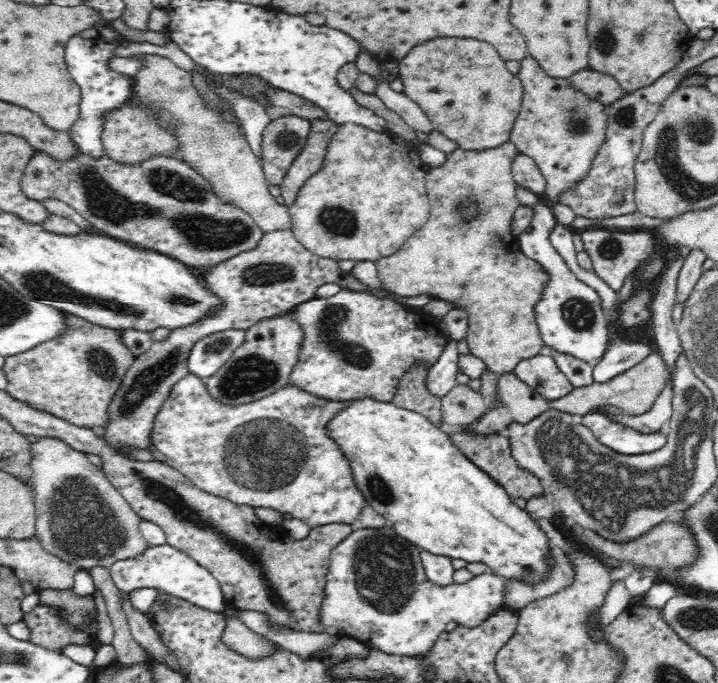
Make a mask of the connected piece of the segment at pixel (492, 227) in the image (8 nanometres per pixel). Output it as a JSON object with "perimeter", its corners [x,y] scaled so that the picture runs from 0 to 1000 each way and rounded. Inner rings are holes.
{"perimeter":[[[713,208],[677,220],[638,217],[627,223],[618,243],[599,246],[593,255],[593,278],[602,299],[599,322],[574,343],[554,369],[524,384],[526,404],[540,428],[565,436],[599,430],[602,436],[624,439],[646,451],[655,460],[655,483],[649,492],[655,515],[671,524],[674,533],[696,551],[705,545],[716,548],[721,530],[752,518],[755,507],[760,507],[752,492],[749,469],[744,466],[744,445],[755,436],[760,404],[749,384],[735,384],[727,375],[724,354],[710,340],[716,313],[724,305],[716,281],[721,269],[713,255],[713,237],[721,225]]]}

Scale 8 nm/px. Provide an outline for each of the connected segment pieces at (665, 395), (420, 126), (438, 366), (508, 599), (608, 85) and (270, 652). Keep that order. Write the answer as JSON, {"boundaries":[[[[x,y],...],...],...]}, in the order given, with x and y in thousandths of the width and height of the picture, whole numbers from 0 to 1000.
{"boundaries":[[[[936,559],[928,562],[922,577],[914,583],[911,594],[900,606],[877,609],[877,606],[869,606],[864,597],[858,597],[858,603],[844,600],[844,597],[833,597],[833,600],[827,600],[827,609],[847,612],[847,615],[880,624],[880,627],[886,627],[886,630],[891,630],[897,635],[922,630],[922,627],[928,627],[928,621],[930,621],[930,615],[936,609]]],[[[529,117],[526,129],[524,129],[524,141],[546,161],[552,164],[557,173],[563,173],[563,179],[568,179],[579,193],[604,193],[604,184],[599,179],[599,173],[591,167],[591,161],[577,149],[571,146],[563,135],[549,135],[540,120]]],[[[627,498],[621,512],[616,515],[613,527],[596,542],[593,553],[591,553],[591,562],[593,562],[593,571],[599,580],[607,580],[607,583],[621,583],[621,577],[627,577],[627,571],[632,565],[638,565],[635,559],[635,551],[638,551],[638,510],[635,510],[635,498]]],[[[752,761],[749,767],[766,785],[766,805],[769,805],[772,829],[769,829],[766,843],[752,855],[705,849],[702,884],[710,887],[716,896],[733,890],[738,881],[749,881],[755,876],[763,876],[799,852],[799,826],[797,826],[797,817],[791,808],[791,788],[786,782],[774,779],[772,770],[766,767],[766,761]]],[[[811,102],[805,108],[797,108],[794,111],[794,120],[799,129],[822,138],[825,143],[836,146],[844,158],[866,143],[872,135],[861,126],[861,120],[852,114],[852,111],[844,111],[844,108],[836,108],[836,105],[827,105],[827,102]]],[[[320,905],[315,908],[315,919],[309,922],[309,934],[306,934],[323,955],[337,958],[340,963],[348,966],[365,966],[365,963],[379,963],[387,949],[384,940],[379,940],[376,934],[370,934],[362,925],[354,925],[351,919],[345,919],[337,908],[331,905]]]]}

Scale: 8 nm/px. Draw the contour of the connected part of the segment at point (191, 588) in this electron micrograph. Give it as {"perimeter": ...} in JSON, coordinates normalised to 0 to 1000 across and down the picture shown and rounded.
{"perimeter":[[[237,796],[228,799],[209,799],[198,814],[181,817],[181,820],[164,820],[153,829],[153,843],[159,855],[173,867],[181,870],[189,861],[214,861],[217,867],[228,867],[234,873],[259,878],[270,887],[279,887],[292,896],[309,896],[315,893],[315,878],[306,861],[306,852],[298,846],[298,840],[279,829],[273,820],[267,820],[253,805],[245,805]]]}

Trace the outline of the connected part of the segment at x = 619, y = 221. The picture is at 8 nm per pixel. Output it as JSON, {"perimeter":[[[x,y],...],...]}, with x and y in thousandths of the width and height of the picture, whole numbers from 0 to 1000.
{"perimeter":[[[877,310],[877,313],[866,313],[866,316],[858,316],[858,319],[841,319],[841,322],[822,322],[822,319],[813,319],[813,316],[805,316],[799,322],[799,334],[833,334],[836,331],[858,331],[861,337],[908,337],[908,334],[916,334],[919,331],[919,319],[908,319],[908,316],[897,316],[894,310]]]}

